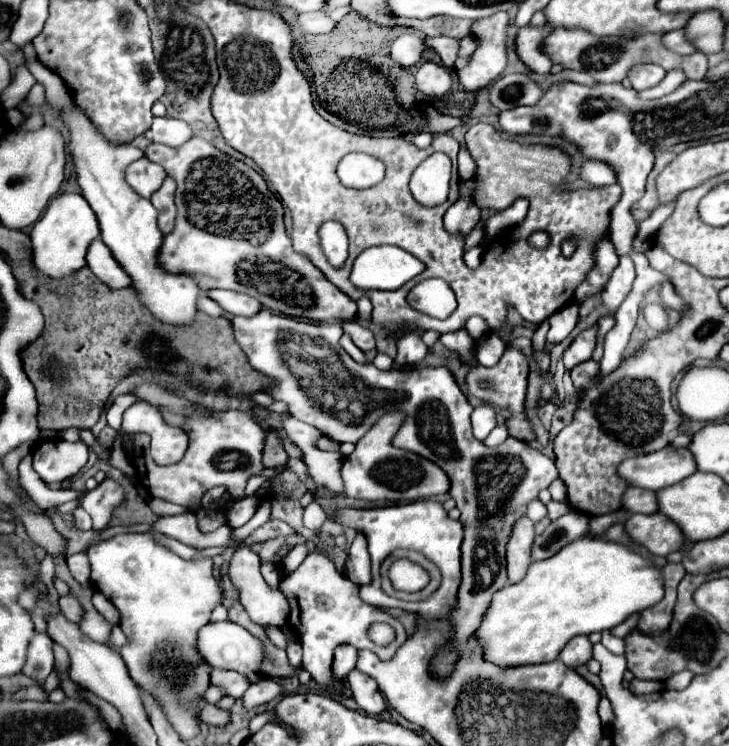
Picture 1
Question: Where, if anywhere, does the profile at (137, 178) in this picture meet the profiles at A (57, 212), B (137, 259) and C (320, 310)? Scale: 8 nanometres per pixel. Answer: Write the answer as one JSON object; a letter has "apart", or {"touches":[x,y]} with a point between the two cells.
{"A":"apart","B":{"touches":[129,184]},"C":{"touches":[156,162]}}

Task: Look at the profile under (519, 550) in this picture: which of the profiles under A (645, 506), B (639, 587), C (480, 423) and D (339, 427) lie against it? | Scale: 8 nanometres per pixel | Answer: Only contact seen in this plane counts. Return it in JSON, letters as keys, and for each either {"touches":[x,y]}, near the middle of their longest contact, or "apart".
{"A":"apart","B":{"touches":[523,575]},"C":"apart","D":{"touches":[506,546]}}

